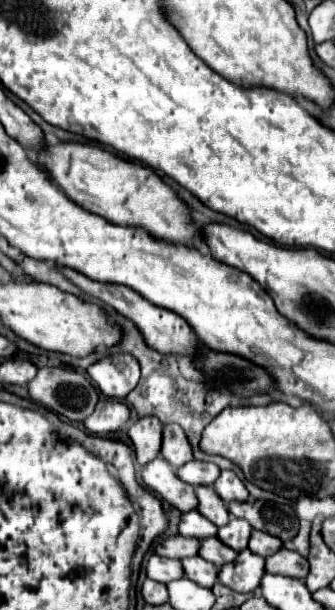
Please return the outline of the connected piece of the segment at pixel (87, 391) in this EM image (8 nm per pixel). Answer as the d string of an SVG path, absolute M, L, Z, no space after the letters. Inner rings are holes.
M40 368L36 378L28 384L28 394L34 402L46 406L48 410L54 410L56 414L62 414L72 422L84 420L88 414L92 414L98 402L98 390L92 386L92 382L84 374L64 368Z

